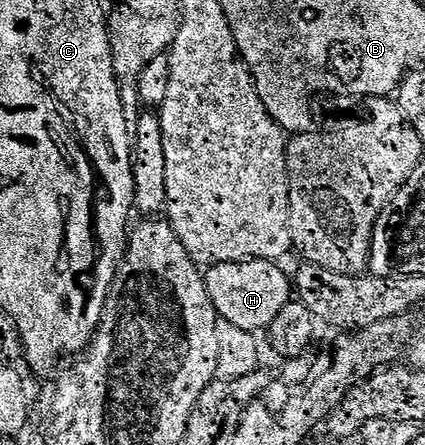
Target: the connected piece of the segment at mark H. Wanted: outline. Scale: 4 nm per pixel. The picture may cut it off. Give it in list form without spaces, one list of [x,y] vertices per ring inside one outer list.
[[[275,261],[219,262],[218,288],[226,319],[239,326],[269,328],[294,297],[294,285]]]

